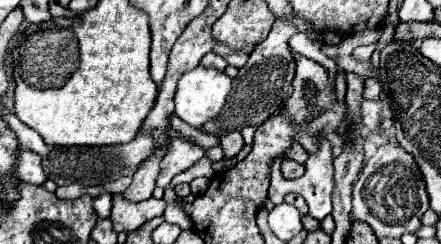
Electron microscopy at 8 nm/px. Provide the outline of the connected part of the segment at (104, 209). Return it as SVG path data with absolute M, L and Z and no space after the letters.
M100 194L94 198L94 212L98 218L110 218L112 212L112 194Z

